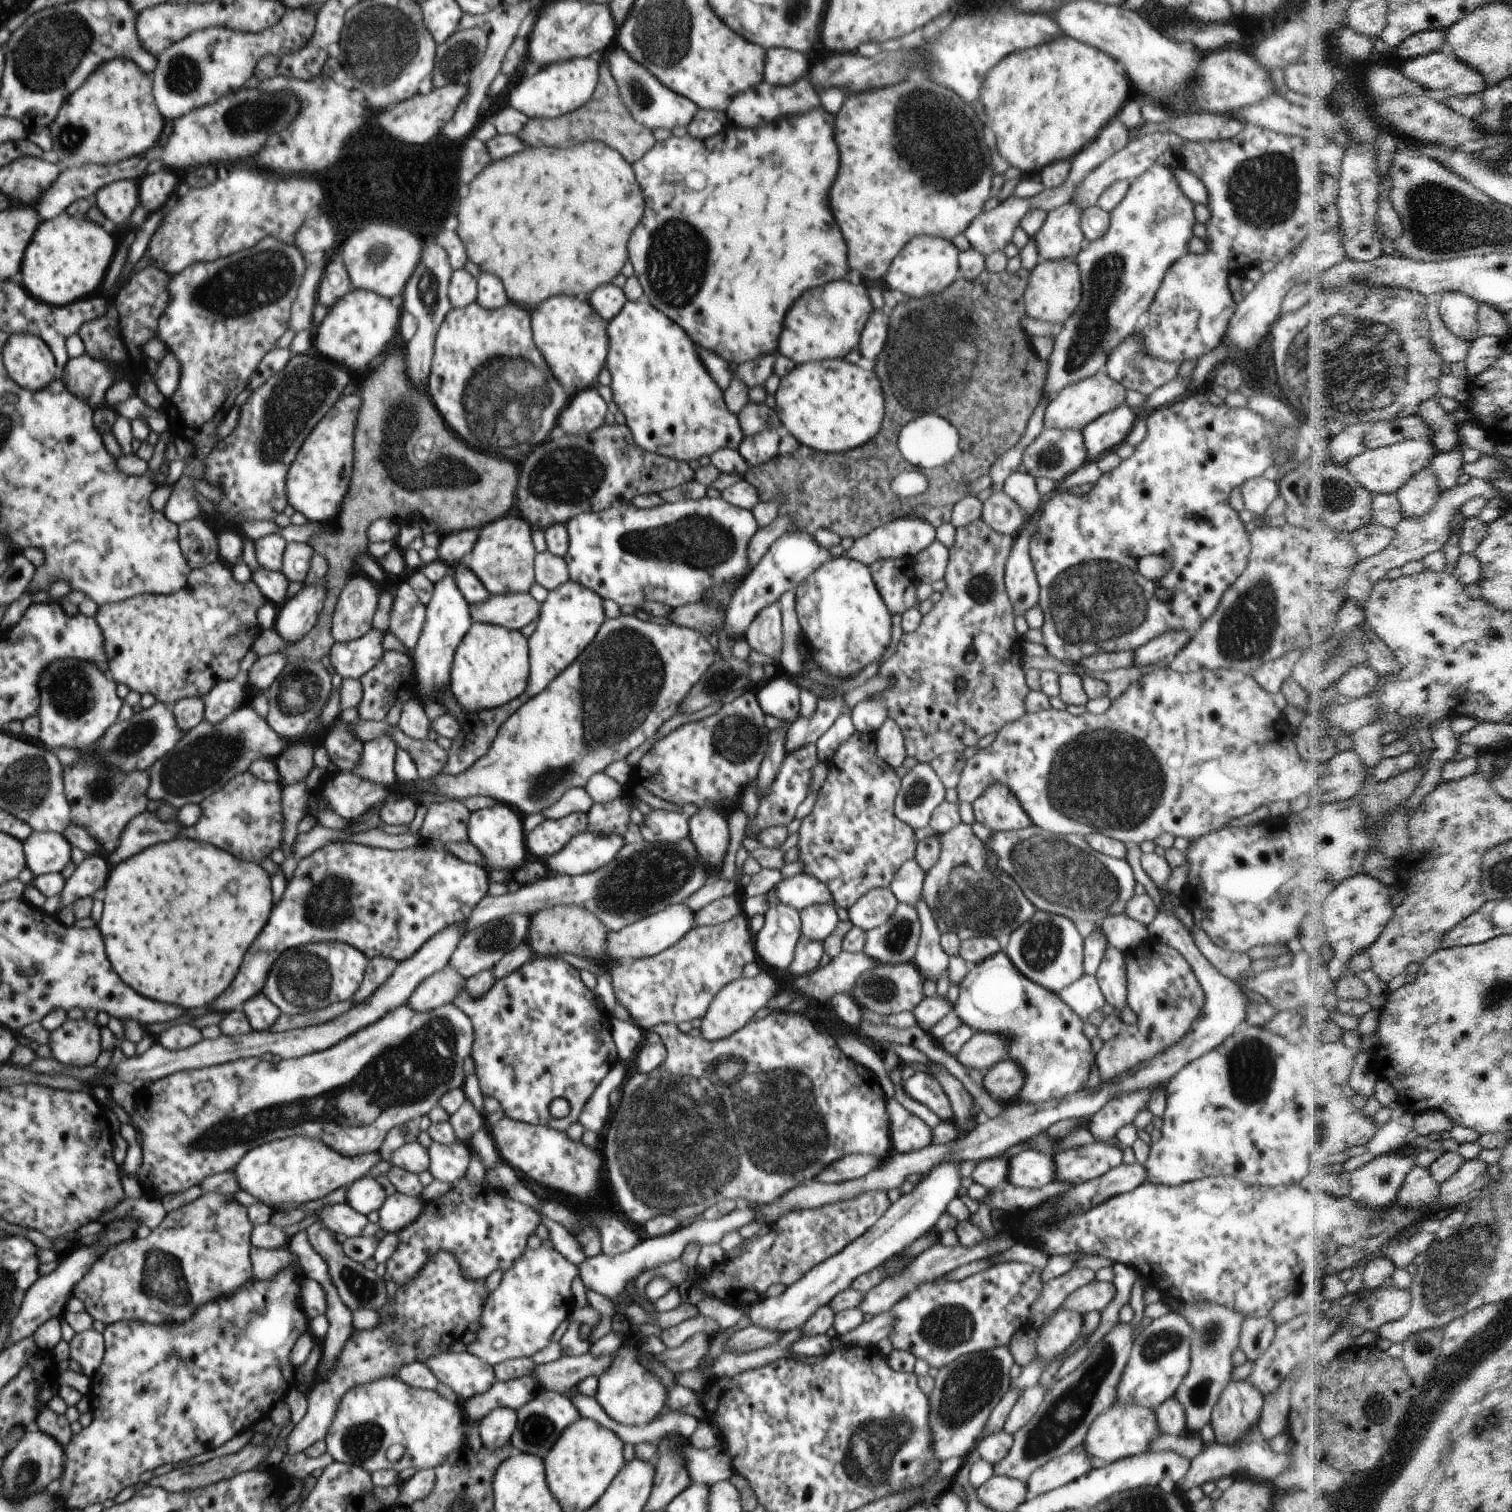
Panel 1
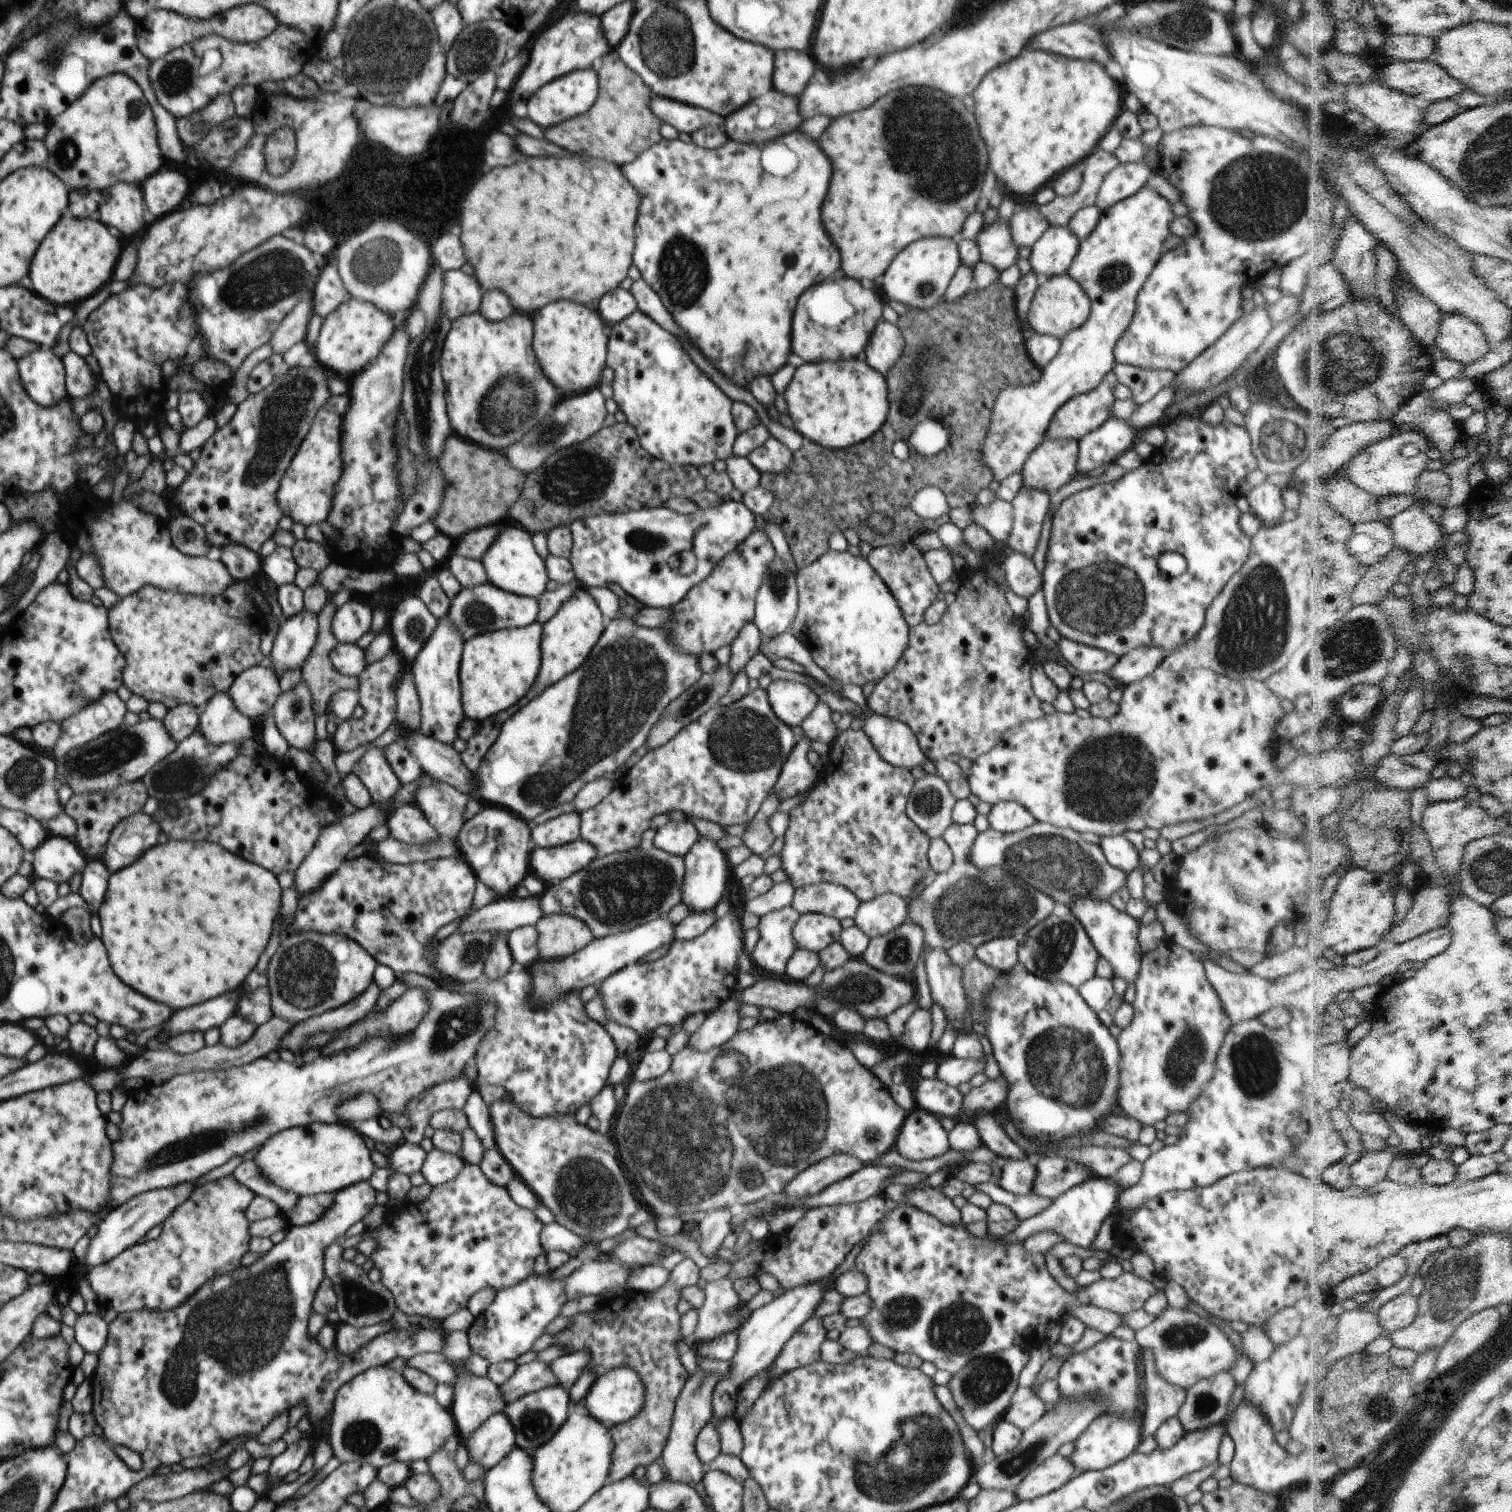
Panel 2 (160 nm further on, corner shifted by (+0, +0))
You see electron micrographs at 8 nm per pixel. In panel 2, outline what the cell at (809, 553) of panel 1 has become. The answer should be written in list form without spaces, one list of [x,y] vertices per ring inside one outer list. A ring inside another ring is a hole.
[[[748,622],[730,644],[732,654],[728,662],[730,672],[736,675],[746,667],[746,664],[759,652],[762,636],[754,622]]]

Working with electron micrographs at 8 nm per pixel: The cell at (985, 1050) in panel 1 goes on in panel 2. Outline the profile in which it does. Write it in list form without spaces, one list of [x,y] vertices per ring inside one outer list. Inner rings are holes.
[[[950,1054],[936,1072],[936,1077],[950,1086],[958,1087],[959,1084],[969,1082],[977,1074],[984,1072],[986,1066],[986,1057],[980,1060],[972,1060],[971,1057],[958,1059]]]

